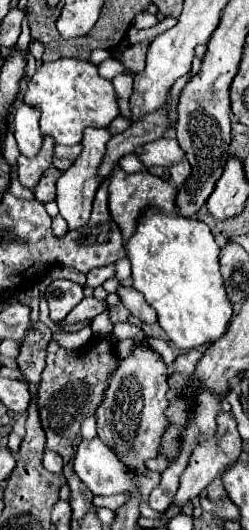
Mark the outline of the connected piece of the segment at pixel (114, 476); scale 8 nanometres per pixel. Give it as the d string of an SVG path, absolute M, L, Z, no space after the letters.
M95 437L91 441L81 441L81 445L75 453L73 469L93 495L117 495L117 493L127 493L131 489L139 491L141 495L149 495L155 489L155 485L159 485L159 479L161 479L159 471L147 471L143 477L131 475L119 461L119 457L99 437Z

